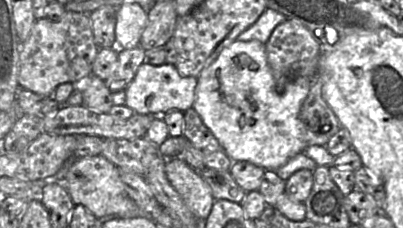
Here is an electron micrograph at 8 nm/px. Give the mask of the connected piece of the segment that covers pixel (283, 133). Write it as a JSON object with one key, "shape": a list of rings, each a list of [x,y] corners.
{"shape":[[[237,39],[201,71],[195,89],[193,108],[233,162],[245,161],[265,170],[275,171],[308,146],[301,131],[299,113],[310,92],[313,79],[296,77],[285,82],[282,88],[268,64],[266,44],[259,40]]]}

